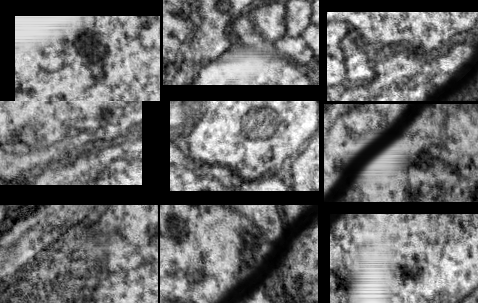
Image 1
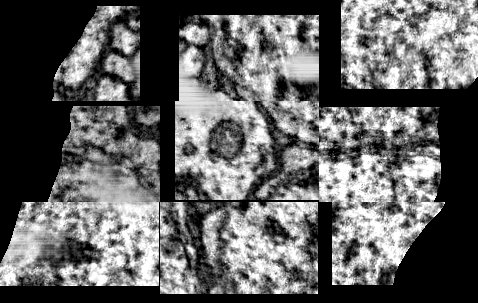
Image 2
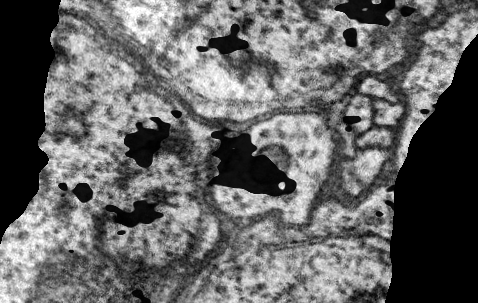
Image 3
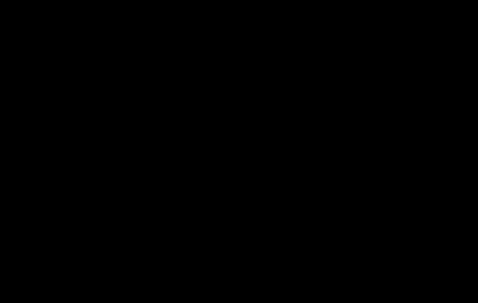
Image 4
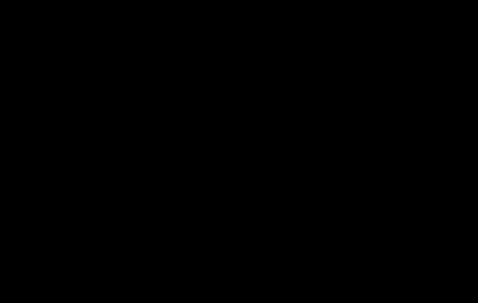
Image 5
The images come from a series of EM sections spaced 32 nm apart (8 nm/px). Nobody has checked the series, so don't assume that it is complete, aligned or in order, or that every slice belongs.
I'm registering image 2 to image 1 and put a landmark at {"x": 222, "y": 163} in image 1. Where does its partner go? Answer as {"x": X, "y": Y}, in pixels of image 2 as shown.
{"x": 251, "y": 187}

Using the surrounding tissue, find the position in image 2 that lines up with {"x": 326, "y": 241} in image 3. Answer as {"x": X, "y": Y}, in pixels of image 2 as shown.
{"x": 135, "y": 175}

